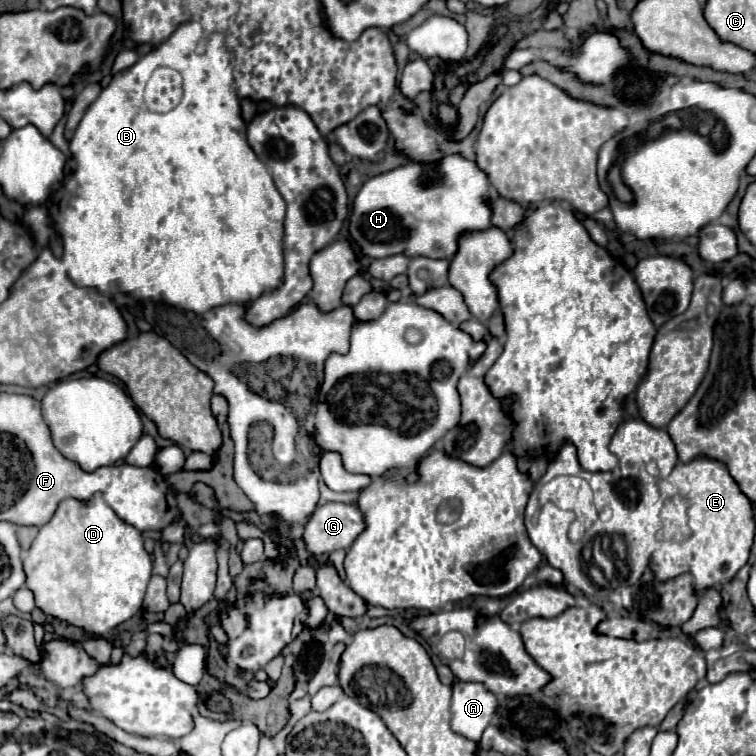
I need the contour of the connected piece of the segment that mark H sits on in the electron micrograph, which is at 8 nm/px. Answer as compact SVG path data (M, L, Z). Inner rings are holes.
M459 154L445 156L439 170L447 170L447 182L425 188L419 182L421 164L405 164L367 180L353 200L349 216L349 234L361 252L369 258L385 258L393 254L453 258L457 252L457 236L467 230L485 230L491 226L487 206L489 182L485 172Z

